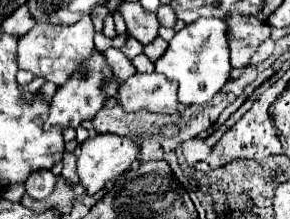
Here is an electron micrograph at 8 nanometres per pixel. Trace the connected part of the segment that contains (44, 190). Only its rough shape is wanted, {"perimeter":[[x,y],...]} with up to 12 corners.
{"perimeter":[[35,170],[25,180],[25,192],[43,200],[57,178],[51,170]]}

